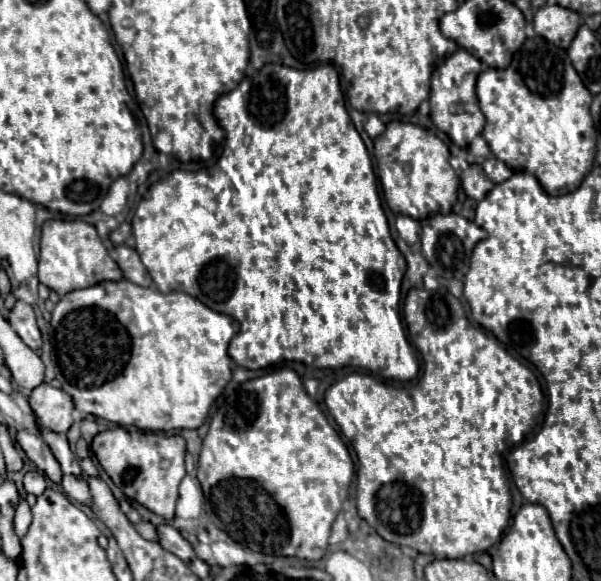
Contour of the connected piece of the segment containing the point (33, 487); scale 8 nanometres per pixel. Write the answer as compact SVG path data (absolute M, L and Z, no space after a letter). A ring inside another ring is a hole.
M28 471L24 475L24 489L26 489L26 493L34 493L36 497L42 495L46 489L46 477L38 471Z

